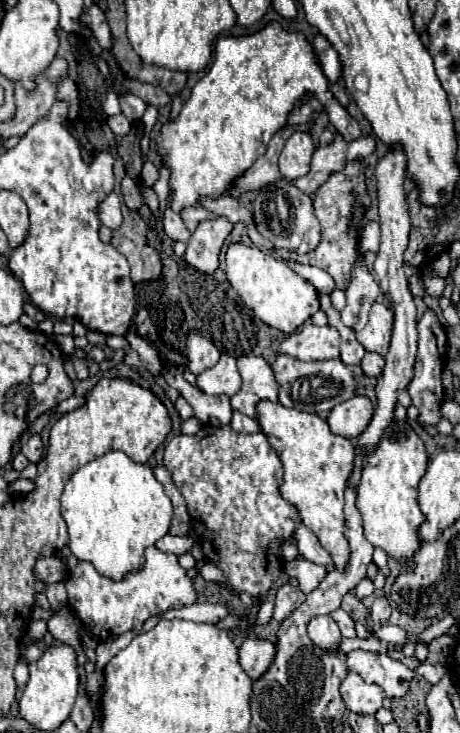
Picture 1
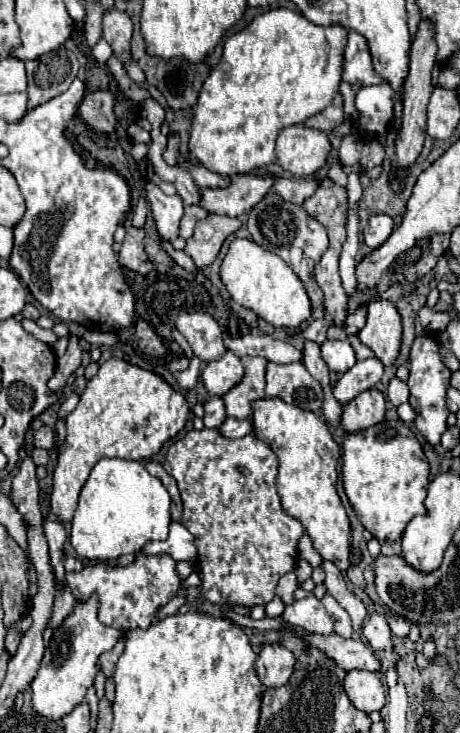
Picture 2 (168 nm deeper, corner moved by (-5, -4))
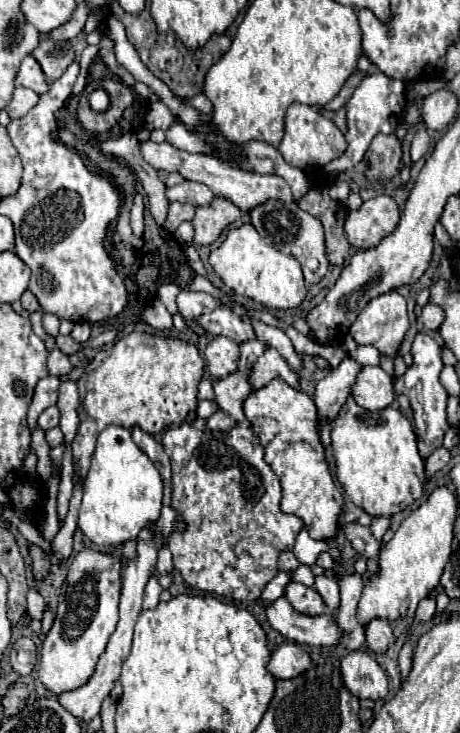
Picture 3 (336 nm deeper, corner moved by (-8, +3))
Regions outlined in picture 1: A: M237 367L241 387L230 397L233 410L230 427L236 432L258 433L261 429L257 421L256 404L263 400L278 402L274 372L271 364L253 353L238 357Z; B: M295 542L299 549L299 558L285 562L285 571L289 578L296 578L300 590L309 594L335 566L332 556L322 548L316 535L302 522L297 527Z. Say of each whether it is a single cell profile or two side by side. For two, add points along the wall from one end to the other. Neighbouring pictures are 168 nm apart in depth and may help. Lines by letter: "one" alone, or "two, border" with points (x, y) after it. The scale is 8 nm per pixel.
A: two, border (233, 411), (239, 410), (256, 419)
B: two, border (299, 556), (312, 563), (321, 564), (327, 571)

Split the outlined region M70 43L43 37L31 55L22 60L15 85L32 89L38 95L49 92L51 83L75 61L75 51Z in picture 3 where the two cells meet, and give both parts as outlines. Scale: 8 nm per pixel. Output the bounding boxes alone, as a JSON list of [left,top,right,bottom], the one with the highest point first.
[[31,37,75,83],[15,55,51,95]]

